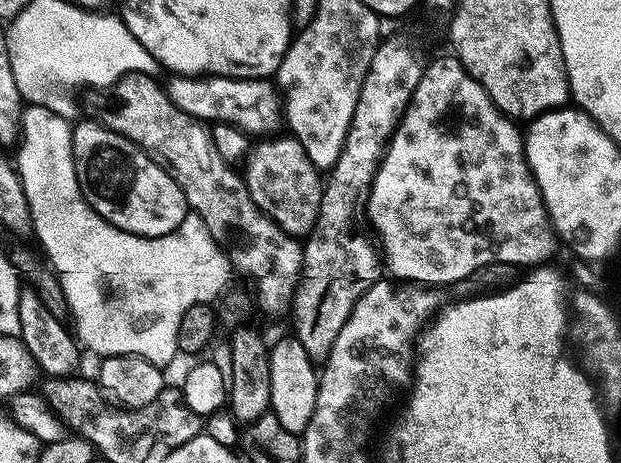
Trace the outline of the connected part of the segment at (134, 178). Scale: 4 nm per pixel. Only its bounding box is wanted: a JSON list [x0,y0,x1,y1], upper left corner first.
[71,120,187,237]

